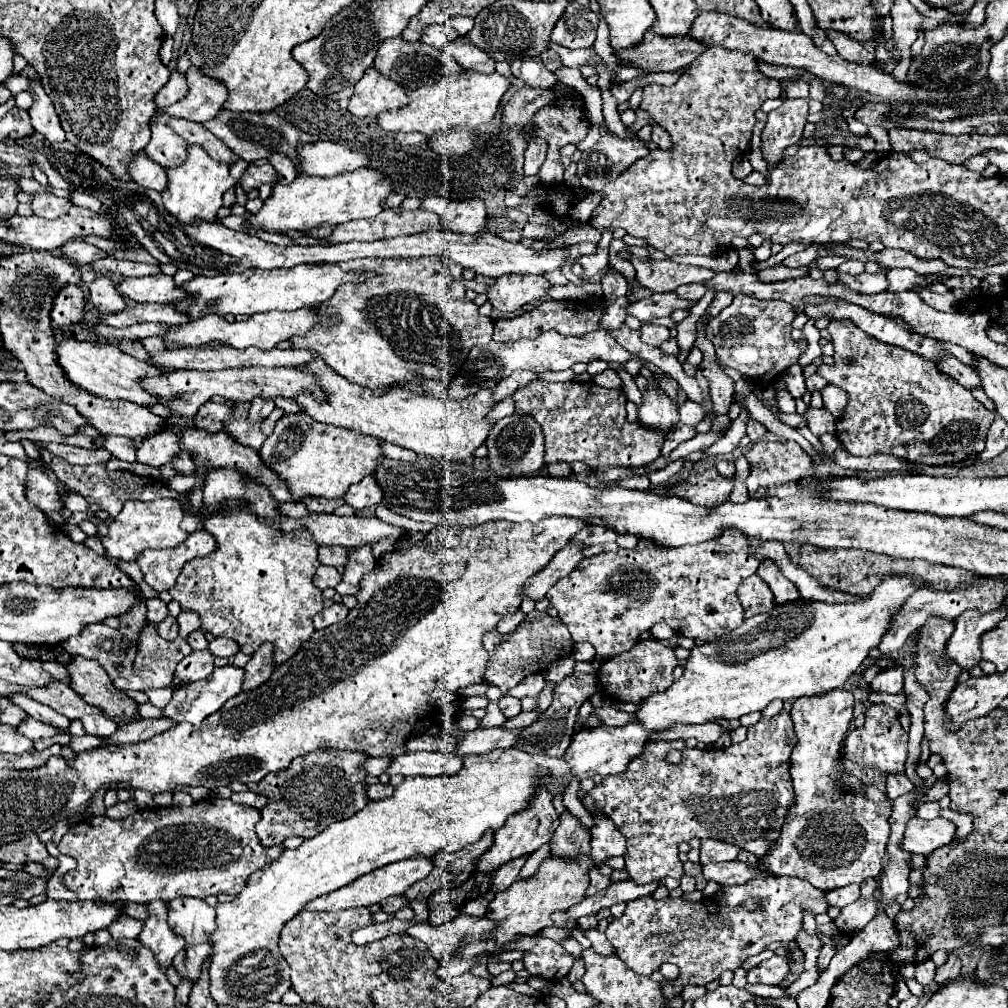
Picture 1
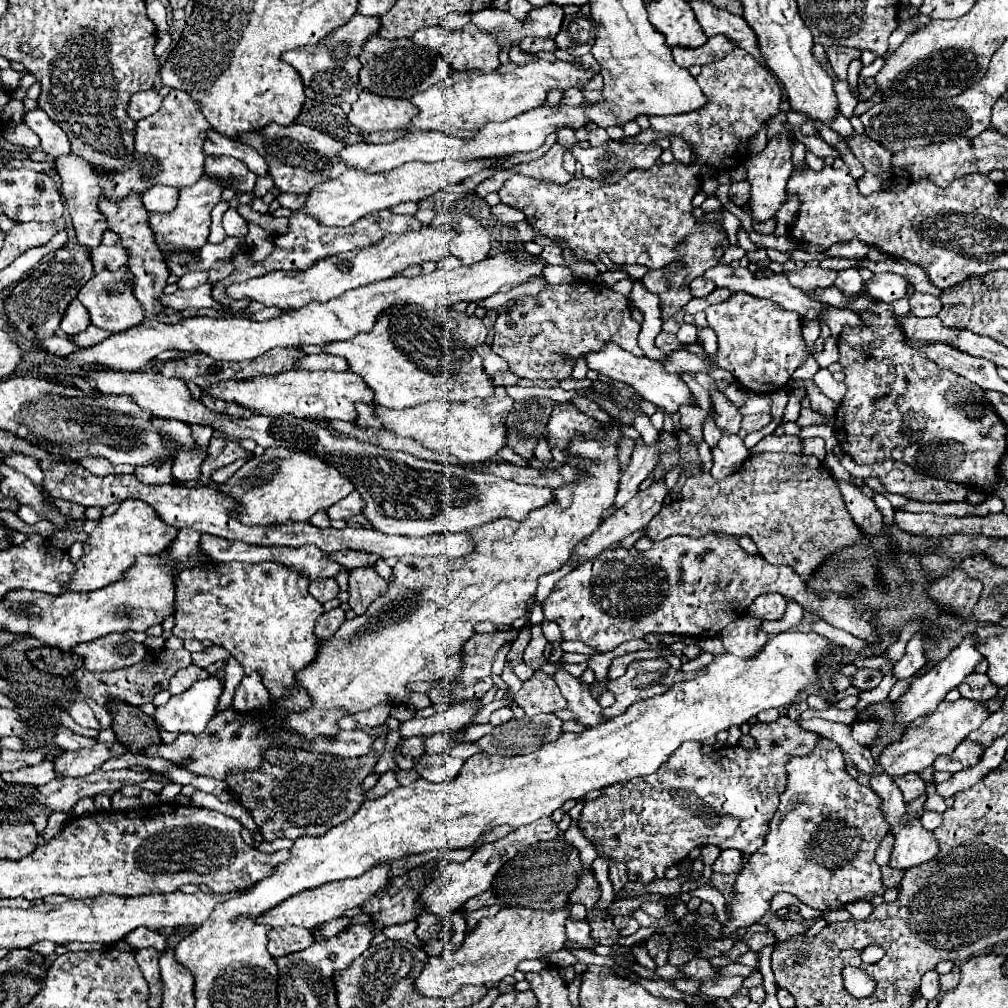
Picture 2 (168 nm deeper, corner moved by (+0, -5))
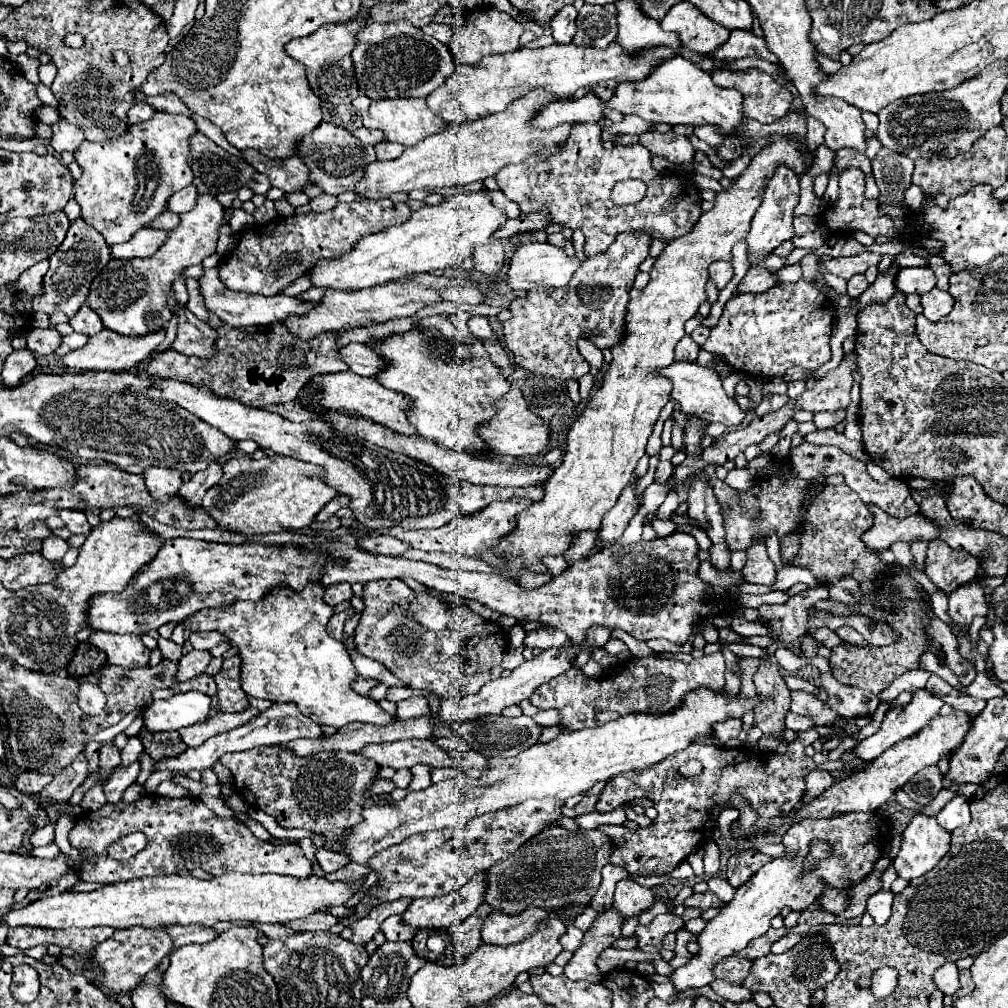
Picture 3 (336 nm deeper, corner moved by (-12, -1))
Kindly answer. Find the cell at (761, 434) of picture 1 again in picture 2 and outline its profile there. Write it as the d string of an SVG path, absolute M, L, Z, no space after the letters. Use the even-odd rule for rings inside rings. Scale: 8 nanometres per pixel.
M771 413L747 415L747 417L743 417L743 421L741 421L741 427L743 427L747 433L753 433L753 431L759 431L759 429L763 429L763 427L765 427L769 421L771 421Z

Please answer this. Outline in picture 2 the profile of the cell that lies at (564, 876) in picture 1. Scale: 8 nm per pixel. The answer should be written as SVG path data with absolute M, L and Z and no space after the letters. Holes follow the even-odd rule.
M503 907L495 917L485 917L477 929L467 931L459 951L429 957L421 975L415 981L415 989L425 997L453 997L463 985L489 985L501 981L505 975L513 975L517 963L523 959L543 959L547 953L563 949L565 921L569 909L561 911L535 911L523 907Z

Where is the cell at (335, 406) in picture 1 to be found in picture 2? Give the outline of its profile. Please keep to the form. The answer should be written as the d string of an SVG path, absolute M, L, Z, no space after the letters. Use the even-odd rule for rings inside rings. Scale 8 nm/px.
M497 387L493 397L487 399L475 398L465 403L433 401L401 411L357 403L357 413L359 413L357 423L359 427L391 429L401 437L419 439L423 441L425 447L451 453L463 463L483 463L483 461L491 461L497 455L497 451L507 445L505 419L511 409L513 409L513 399L507 395L503 387Z

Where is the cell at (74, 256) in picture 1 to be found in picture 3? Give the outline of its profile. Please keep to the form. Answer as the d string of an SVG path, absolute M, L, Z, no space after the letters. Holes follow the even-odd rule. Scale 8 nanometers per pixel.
M141 229L137 231L127 243L113 245L111 257L113 259L133 259L133 257L149 257L157 251L157 247L165 241L167 231L157 229Z

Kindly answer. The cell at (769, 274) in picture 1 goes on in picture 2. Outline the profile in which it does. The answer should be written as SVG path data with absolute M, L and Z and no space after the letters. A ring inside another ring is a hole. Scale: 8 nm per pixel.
M803 267L799 271L785 273L789 283L801 291L813 291L817 287L831 287L839 275L835 269L821 269L821 267Z

